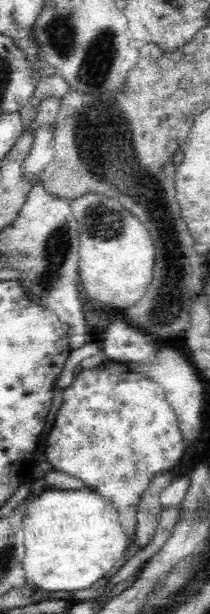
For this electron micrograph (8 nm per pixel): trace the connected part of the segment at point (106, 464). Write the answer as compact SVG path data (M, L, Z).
M107 361L104 364L100 364L98 367L86 368L80 371L78 375L74 375L73 381L63 392L64 404L57 411L52 428L44 438L43 453L55 470L63 471L72 477L76 477L76 479L80 479L80 481L85 483L86 487L91 488L98 495L107 499L118 510L123 531L126 533L126 536L128 536L128 544L130 542L135 542L137 535L136 523L138 523L136 519L137 505L140 501L142 492L148 487L150 480L157 473L176 467L187 449L187 447L185 447L184 435L181 434L180 428L178 427L175 411L166 400L164 388L156 383L156 381L150 380L148 377L132 371L132 369L127 367L126 363Z

